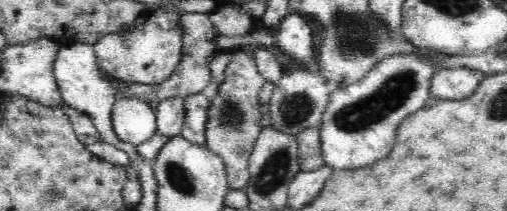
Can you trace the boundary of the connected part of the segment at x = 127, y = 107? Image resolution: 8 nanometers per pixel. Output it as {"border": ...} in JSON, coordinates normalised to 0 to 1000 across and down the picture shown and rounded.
{"border":[[[239,460],[223,502],[223,607],[243,673],[266,687],[290,673],[310,626],[310,545],[294,479],[266,460]]]}

